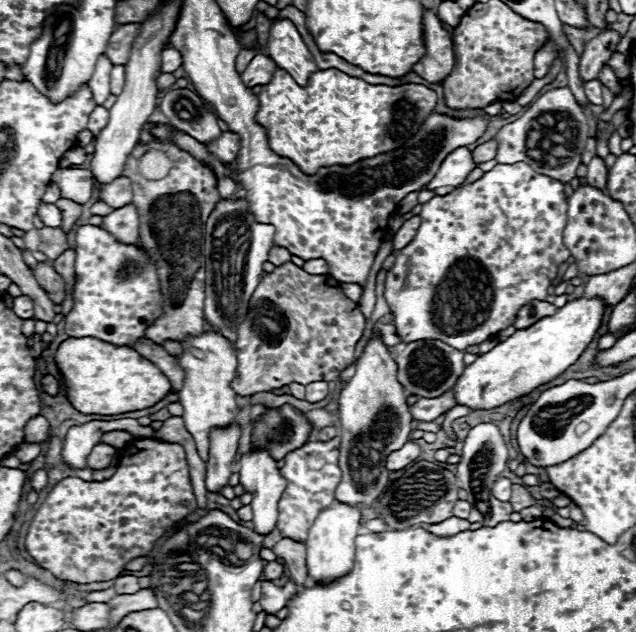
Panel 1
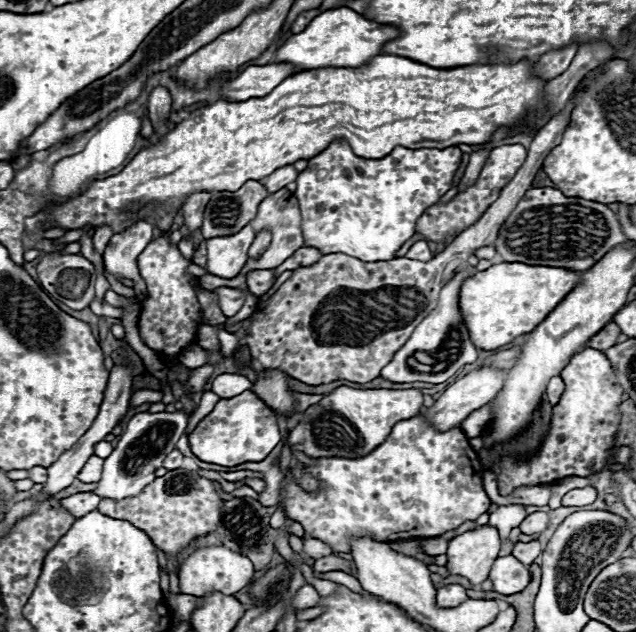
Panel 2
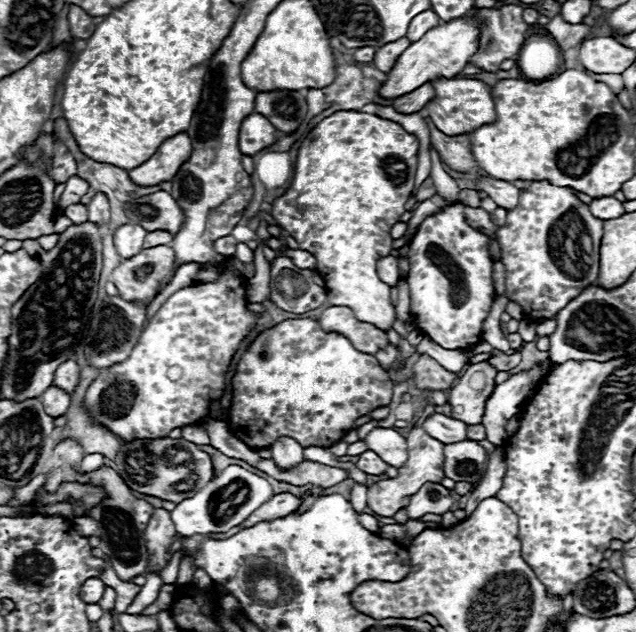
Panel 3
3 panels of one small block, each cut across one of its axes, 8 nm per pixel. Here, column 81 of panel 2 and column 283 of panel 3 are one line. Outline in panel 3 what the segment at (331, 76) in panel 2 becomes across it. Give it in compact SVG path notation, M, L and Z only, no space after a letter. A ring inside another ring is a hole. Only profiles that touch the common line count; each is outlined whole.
M342 110L342 112L336 112L328 118L324 118L308 136L306 140L302 142L302 148L298 152L298 158L296 158L296 164L294 164L294 176L292 176L292 182L288 186L288 190L284 192L284 196L276 198L272 202L272 216L274 220L278 222L280 228L284 228L296 242L298 242L298 248L300 250L306 250L310 252L318 262L316 262L316 272L322 276L324 284L326 284L326 294L328 294L328 302L332 306L348 306L356 318L360 318L360 322L368 322L368 324L374 324L376 328L388 332L396 320L396 310L394 310L394 304L392 304L392 298L390 298L390 286L384 284L380 278L378 278L378 272L376 272L376 262L380 258L384 258L384 254L390 254L392 250L392 238L390 238L390 228L400 220L400 216L406 212L404 210L404 204L408 202L410 198L410 192L412 192L412 186L414 186L414 174L416 174L416 168L418 168L418 138L410 132L406 132L400 124L396 122L390 122L390 120L384 120L380 116L374 116L374 114L366 114L366 112L354 112L354 110Z

